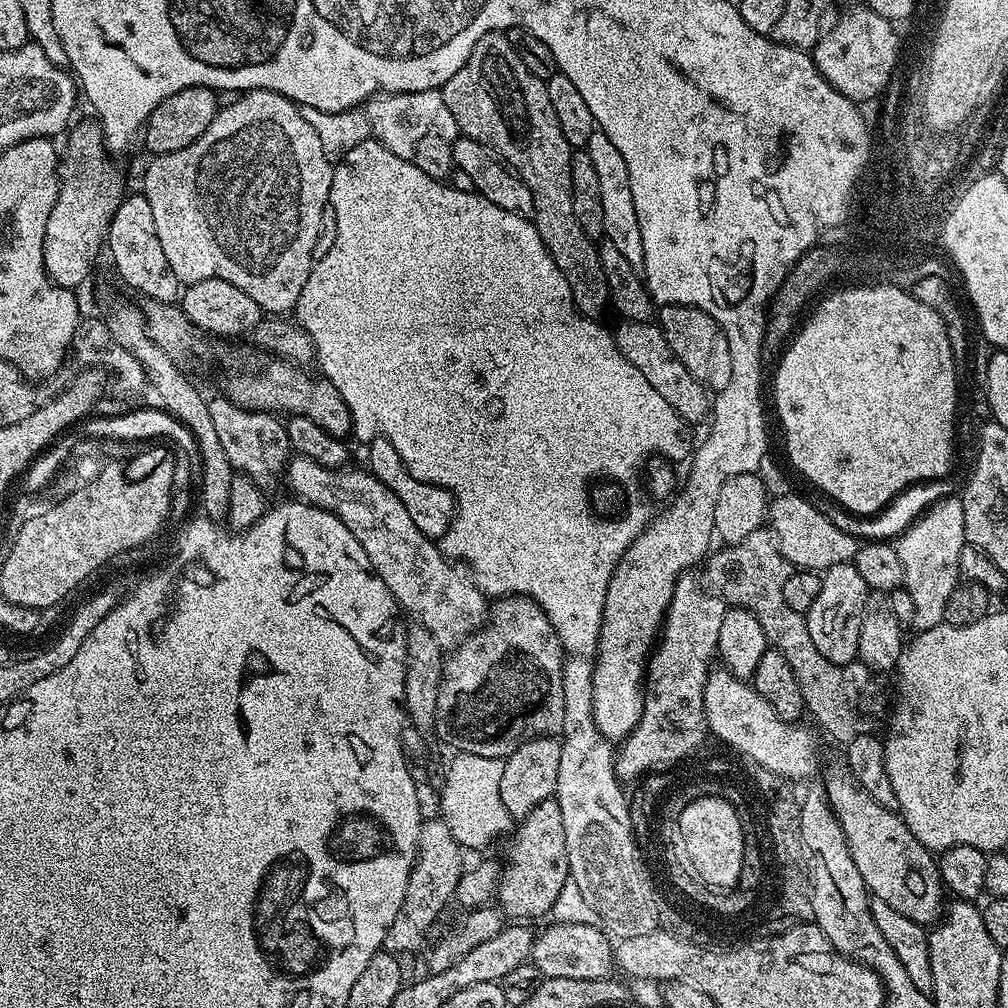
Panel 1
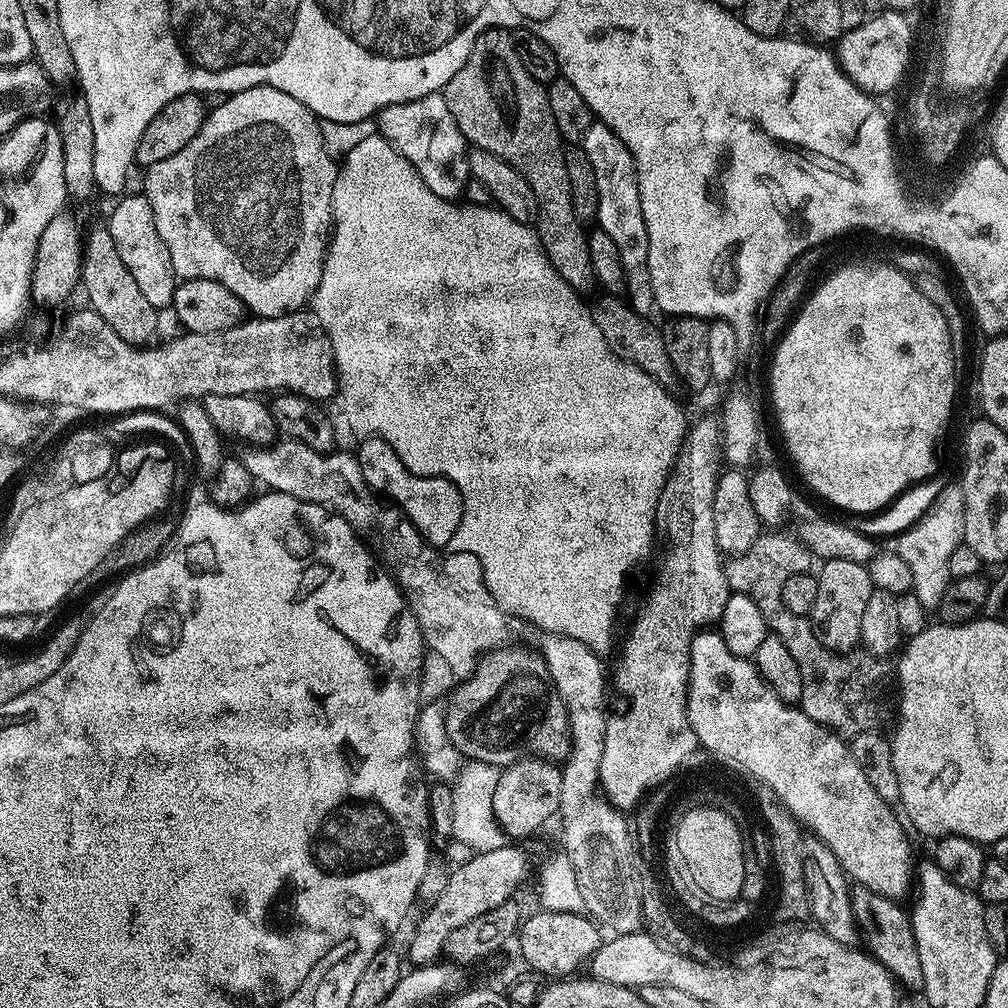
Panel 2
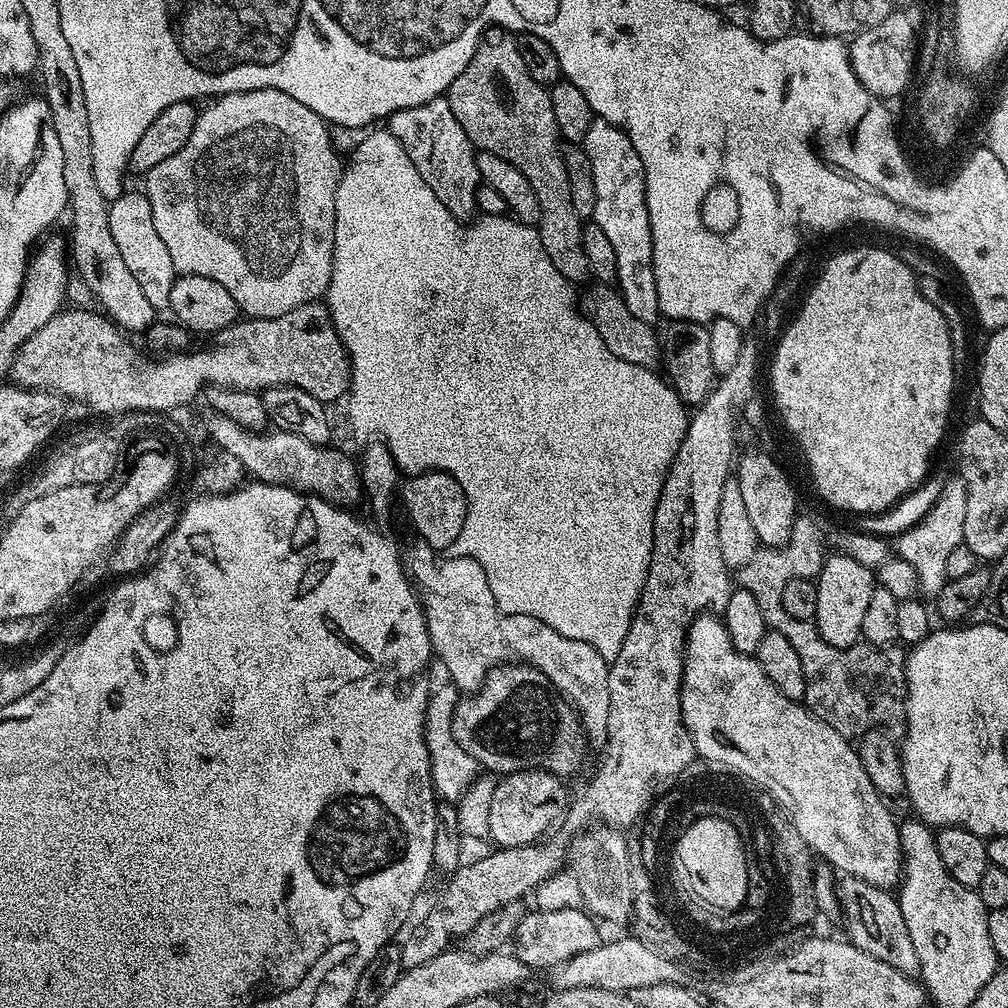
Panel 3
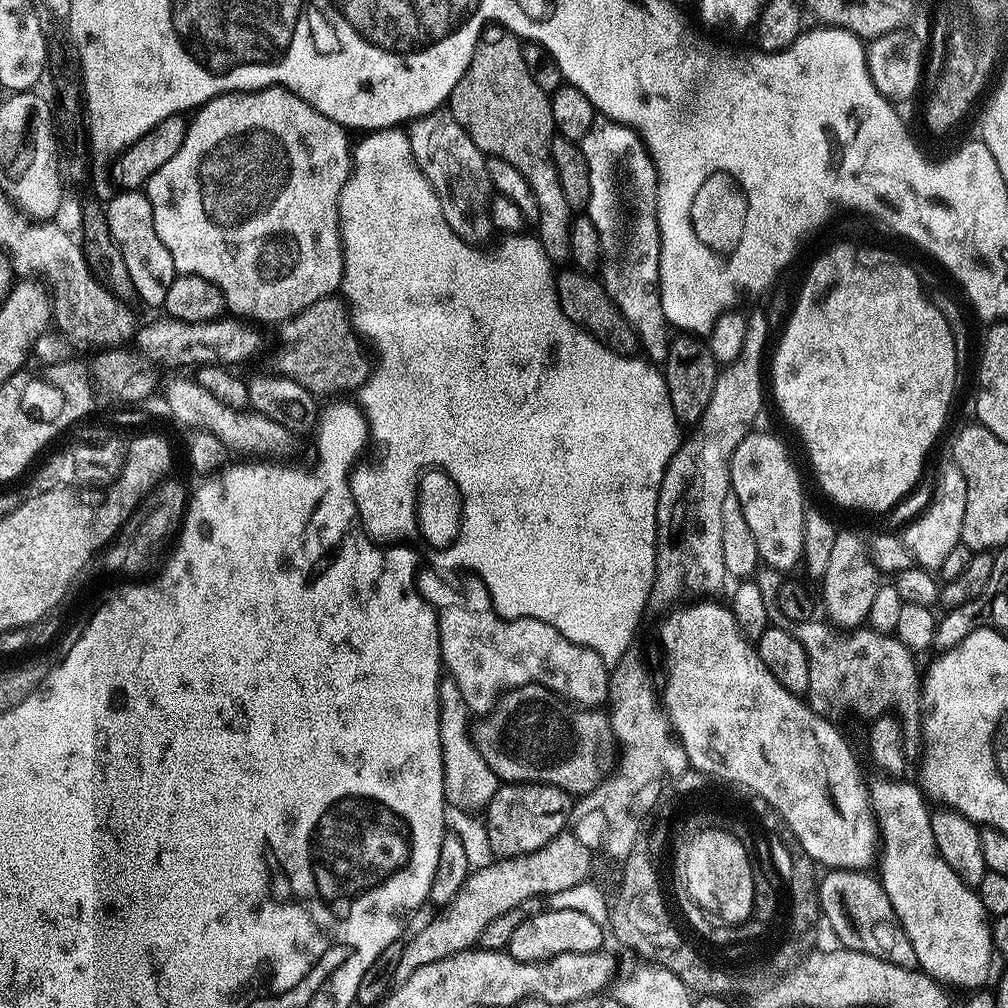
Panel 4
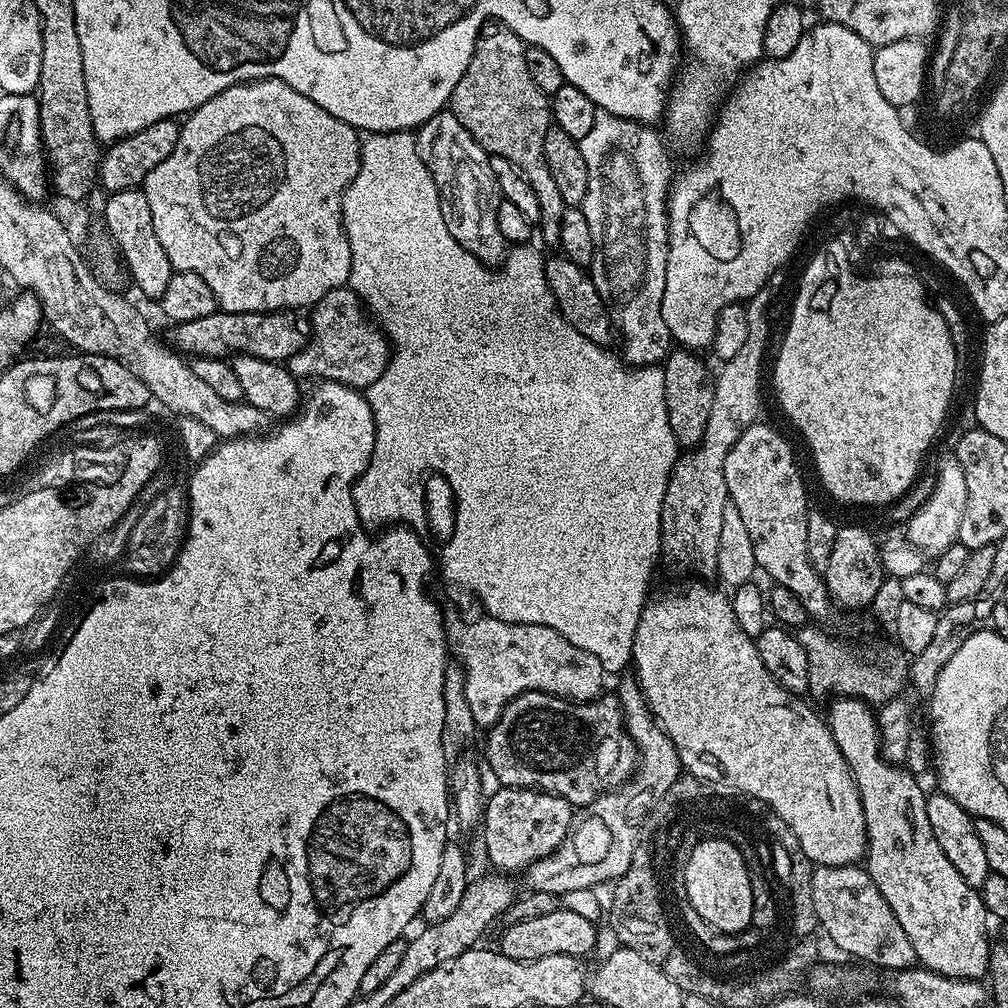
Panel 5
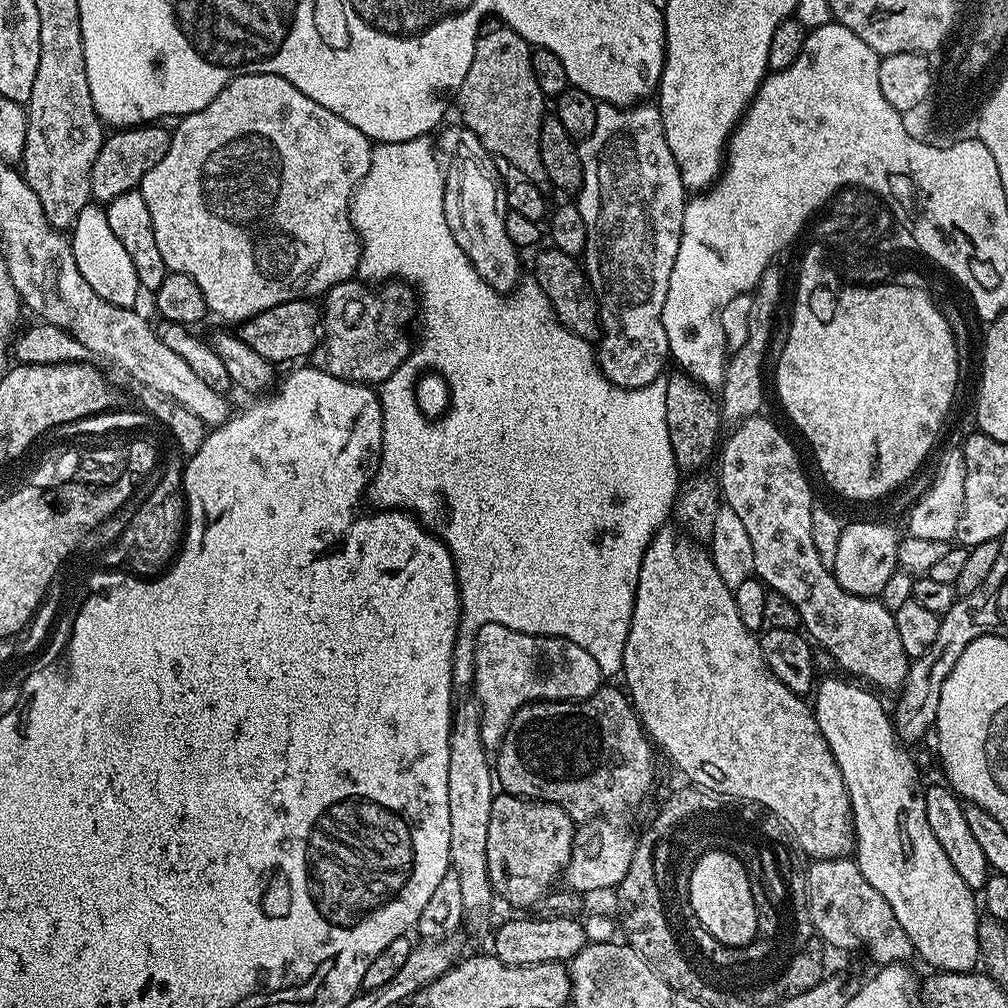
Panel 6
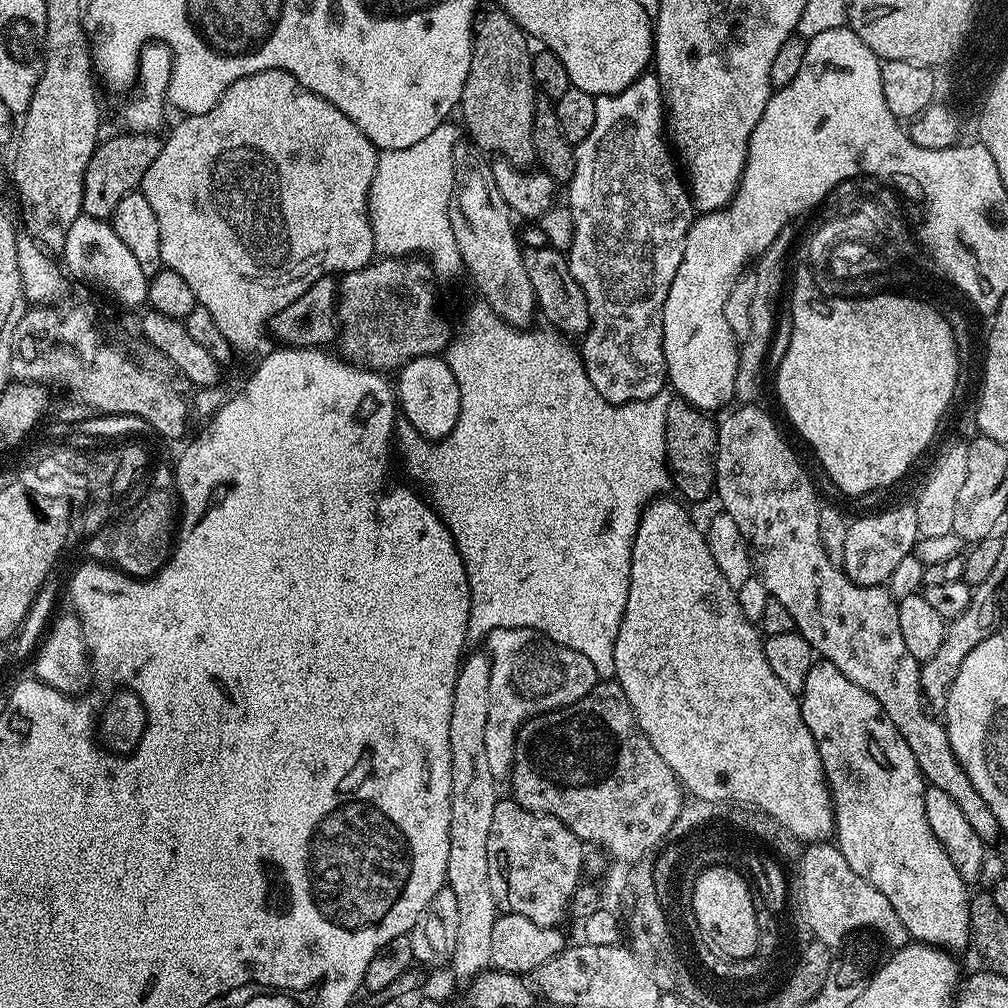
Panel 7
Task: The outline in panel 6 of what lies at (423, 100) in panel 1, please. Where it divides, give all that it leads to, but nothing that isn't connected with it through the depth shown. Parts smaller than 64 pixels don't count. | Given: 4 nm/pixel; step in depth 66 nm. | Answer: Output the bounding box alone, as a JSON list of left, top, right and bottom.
[438,123,522,294]

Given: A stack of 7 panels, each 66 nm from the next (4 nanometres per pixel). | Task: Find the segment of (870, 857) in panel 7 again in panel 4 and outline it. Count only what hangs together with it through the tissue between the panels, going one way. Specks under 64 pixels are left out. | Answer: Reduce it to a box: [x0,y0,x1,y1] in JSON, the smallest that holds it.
[870,778,994,990]

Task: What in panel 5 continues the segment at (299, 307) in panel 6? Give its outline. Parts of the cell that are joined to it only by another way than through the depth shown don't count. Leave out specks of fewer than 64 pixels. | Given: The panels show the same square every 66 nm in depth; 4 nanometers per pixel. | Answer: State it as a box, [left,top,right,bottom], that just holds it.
[171,310,306,362]

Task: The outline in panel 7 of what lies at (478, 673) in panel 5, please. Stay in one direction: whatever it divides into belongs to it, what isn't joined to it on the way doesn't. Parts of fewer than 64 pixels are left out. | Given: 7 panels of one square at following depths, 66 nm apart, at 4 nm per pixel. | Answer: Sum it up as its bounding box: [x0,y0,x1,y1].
[486,628,598,782]

